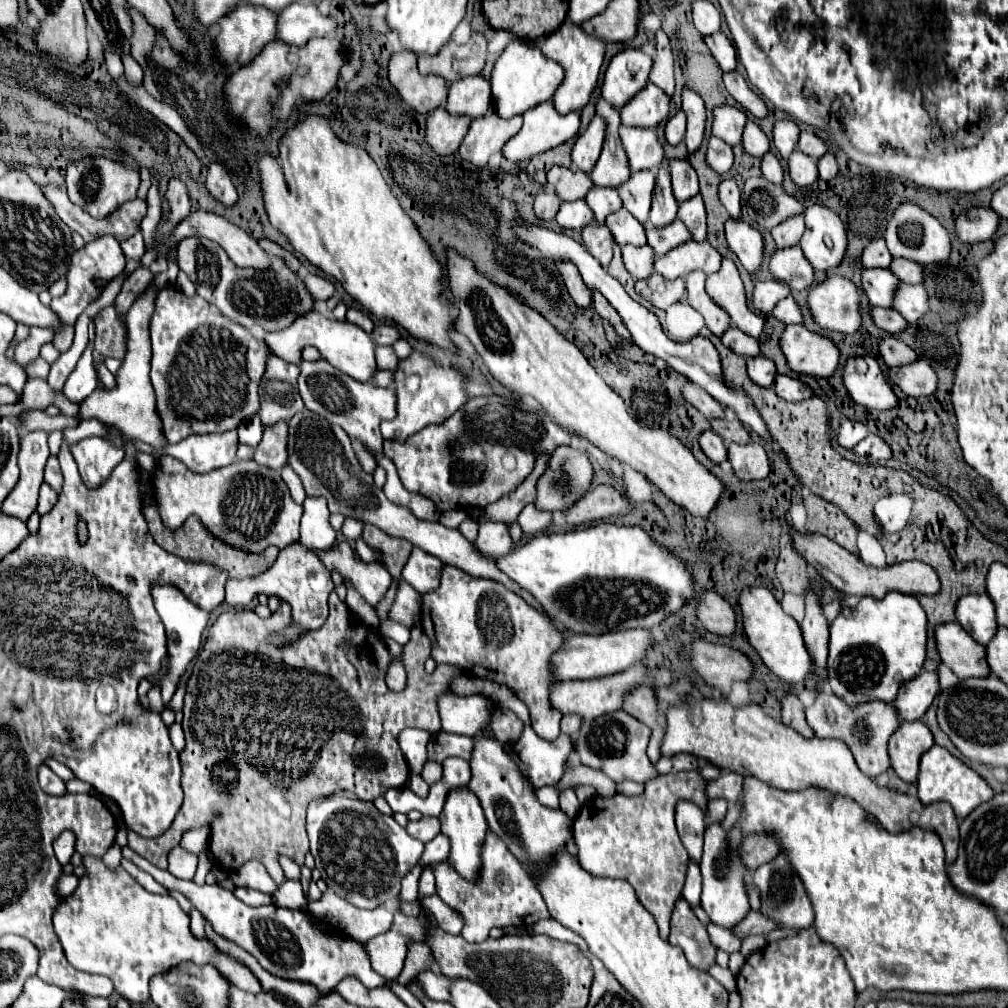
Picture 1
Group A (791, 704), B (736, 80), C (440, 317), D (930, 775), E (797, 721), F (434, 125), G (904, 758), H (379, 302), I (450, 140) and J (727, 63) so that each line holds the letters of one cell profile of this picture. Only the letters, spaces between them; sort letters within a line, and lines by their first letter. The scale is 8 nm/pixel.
A E
B
C H
D
F I
G
J

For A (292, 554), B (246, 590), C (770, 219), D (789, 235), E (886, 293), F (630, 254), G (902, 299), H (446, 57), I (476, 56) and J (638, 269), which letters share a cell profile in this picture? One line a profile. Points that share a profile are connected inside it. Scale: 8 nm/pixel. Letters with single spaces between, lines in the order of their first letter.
A B
C
D
E
F J
G
H I

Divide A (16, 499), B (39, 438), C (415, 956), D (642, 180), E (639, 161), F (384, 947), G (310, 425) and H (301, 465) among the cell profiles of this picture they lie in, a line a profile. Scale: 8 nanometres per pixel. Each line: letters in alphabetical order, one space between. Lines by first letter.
A B
C
D
E
F
G H

